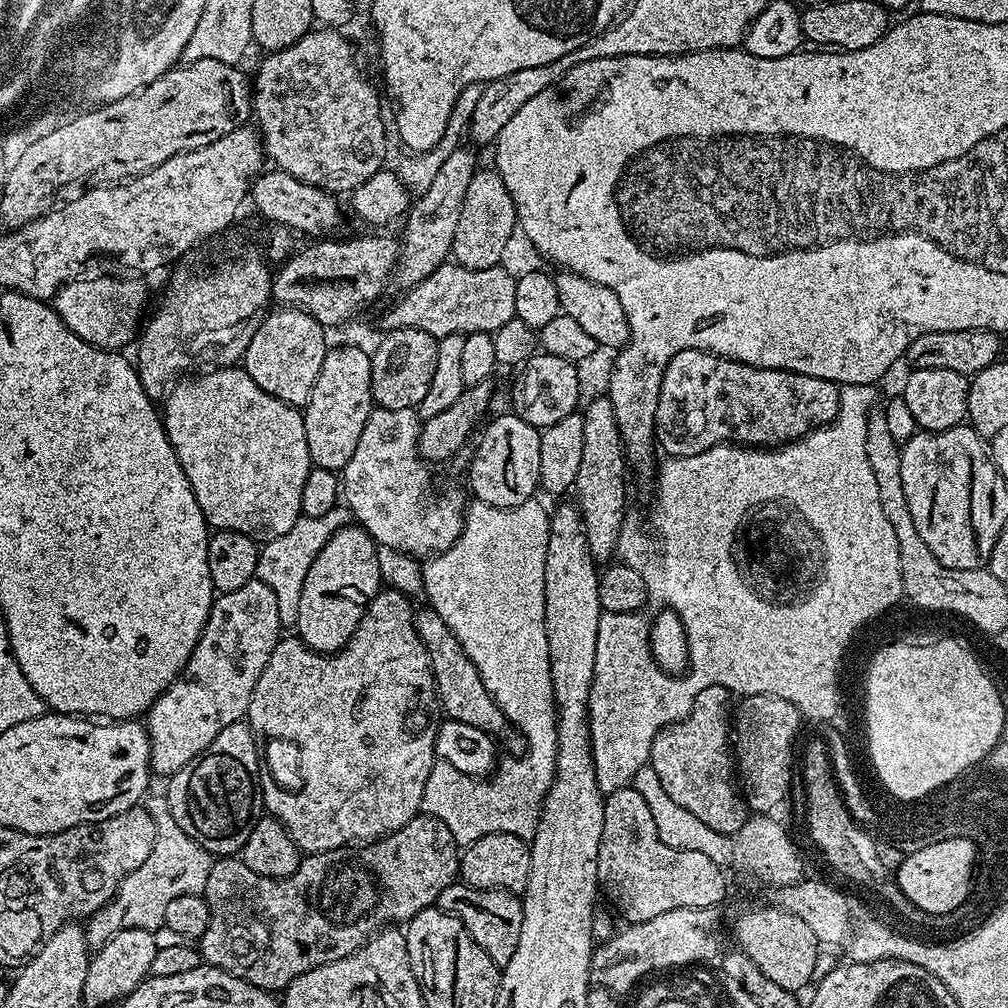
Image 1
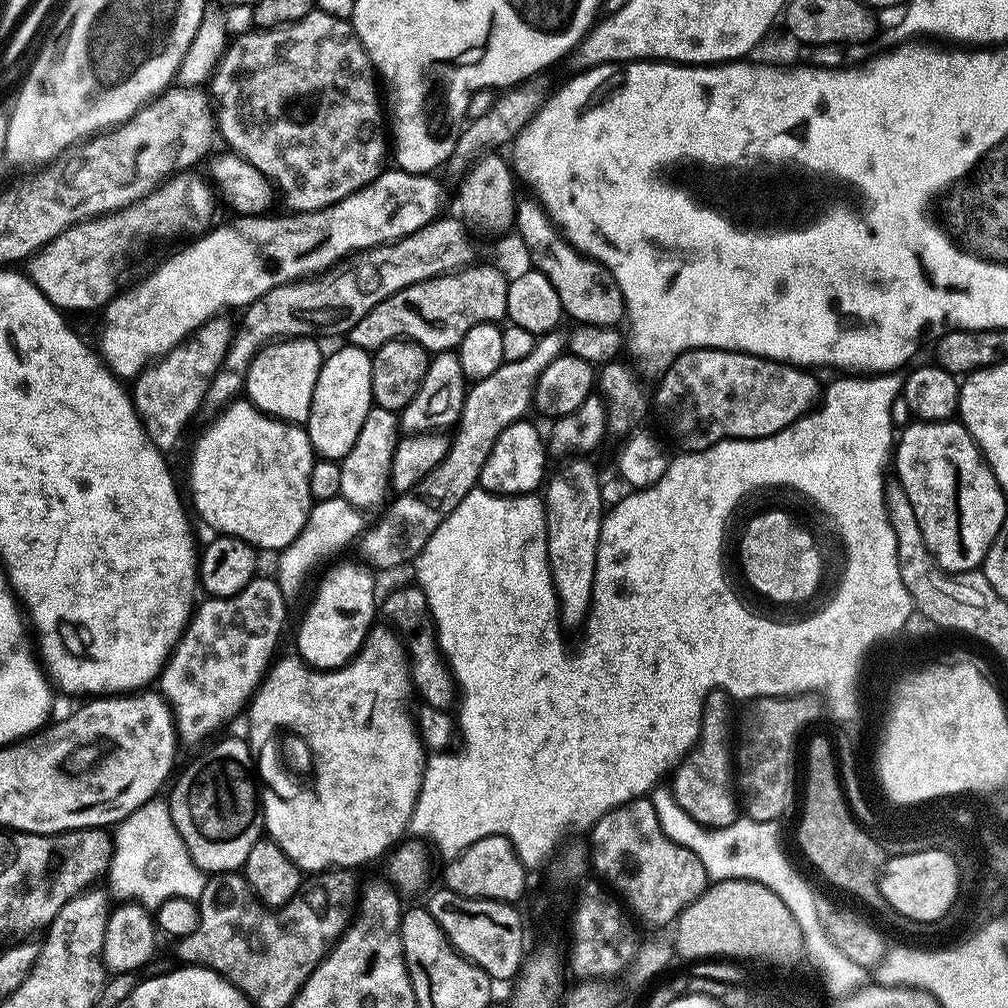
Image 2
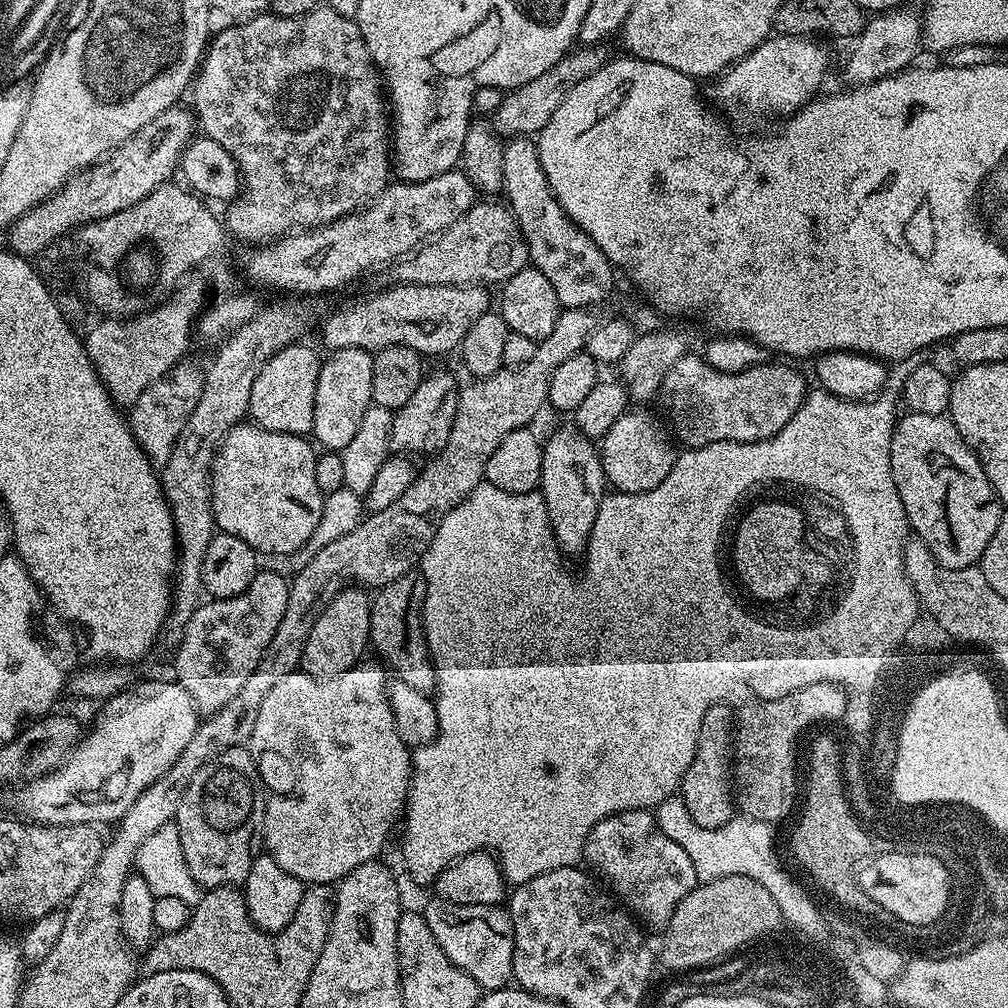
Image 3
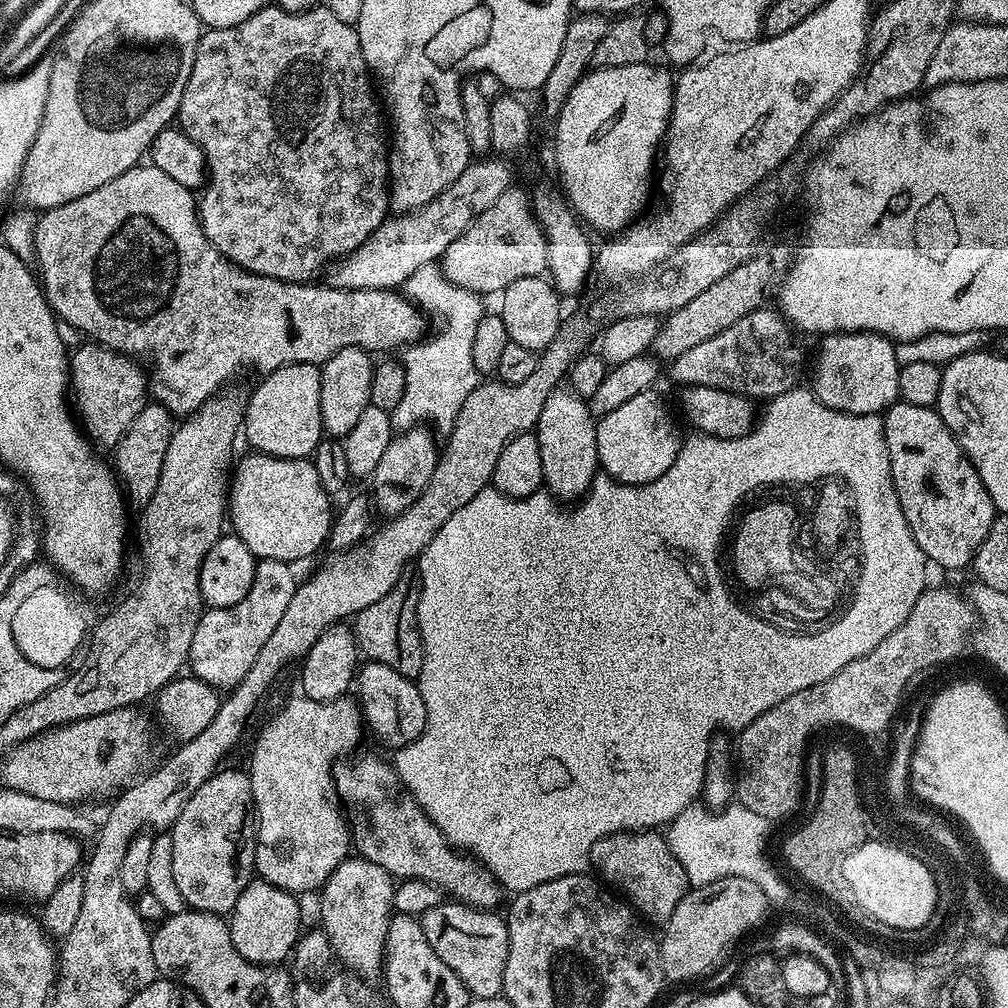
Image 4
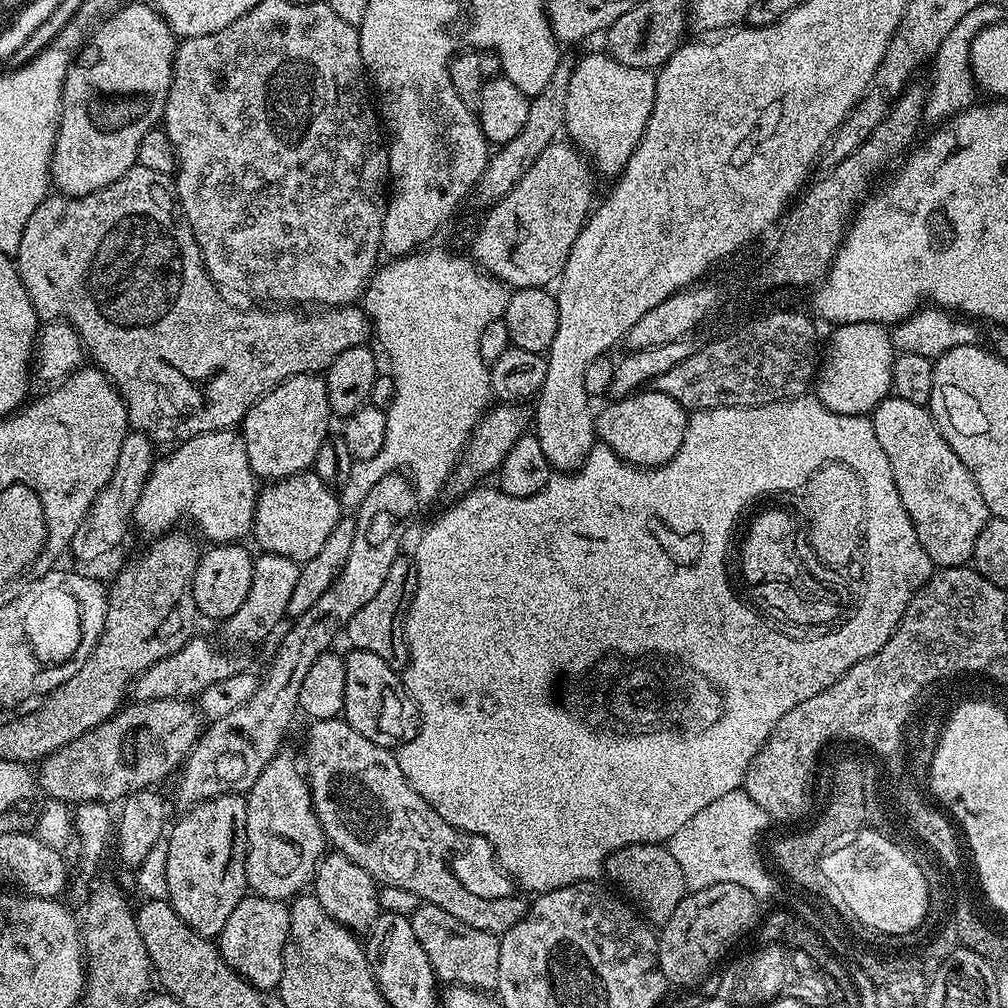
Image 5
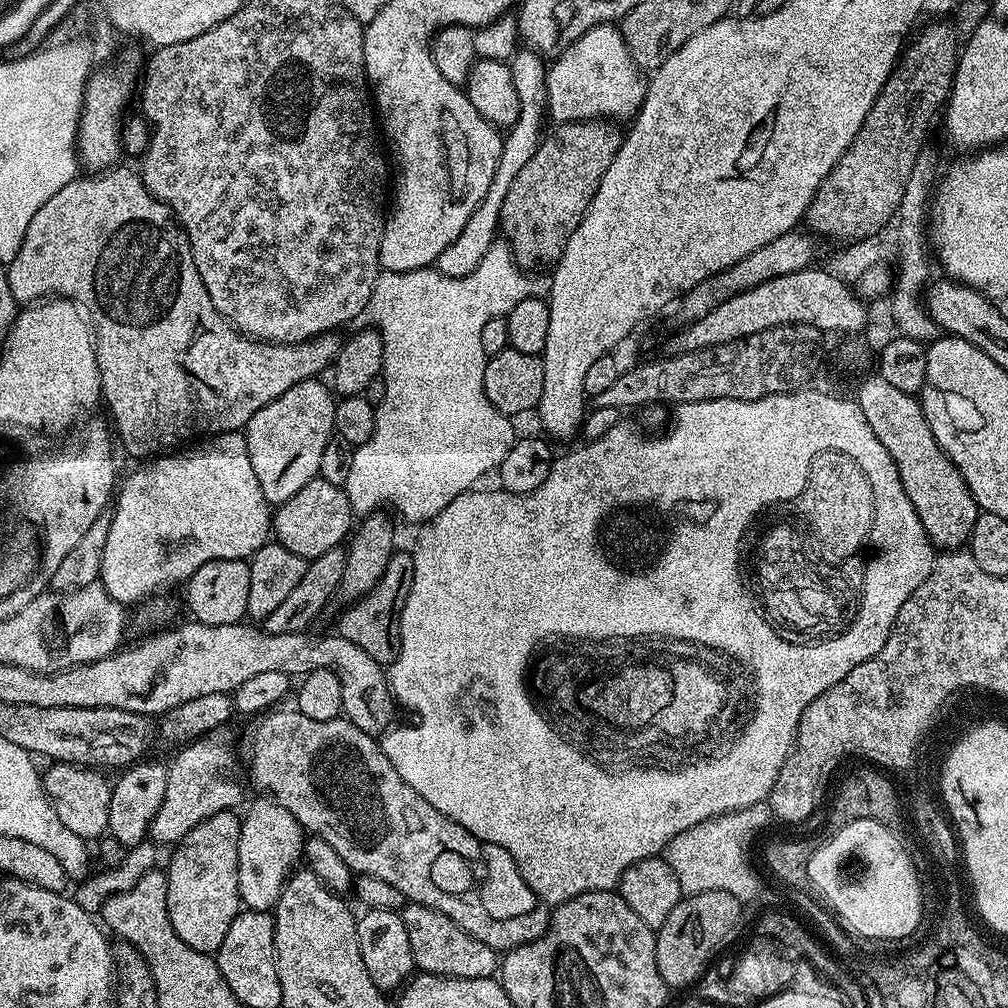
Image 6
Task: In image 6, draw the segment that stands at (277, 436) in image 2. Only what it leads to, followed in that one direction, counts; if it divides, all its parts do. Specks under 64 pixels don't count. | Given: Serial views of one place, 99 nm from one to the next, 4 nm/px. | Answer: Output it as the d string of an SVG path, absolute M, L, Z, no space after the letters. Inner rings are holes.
M319 478L306 482L306 486L302 486L294 498L275 509L272 517L275 539L306 562L326 554L326 550L341 547L349 539L353 528L354 513L343 488Z

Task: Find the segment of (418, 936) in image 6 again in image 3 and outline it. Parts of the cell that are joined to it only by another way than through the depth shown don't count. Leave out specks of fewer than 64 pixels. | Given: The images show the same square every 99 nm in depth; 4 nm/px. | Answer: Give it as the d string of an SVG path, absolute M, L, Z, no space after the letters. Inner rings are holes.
M432 898L432 901L422 908L422 915L430 926L430 934L434 934L438 946L442 946L442 954L446 954L446 958L450 958L454 966L470 974L470 978L474 978L474 982L478 982L481 989L509 987L514 962L514 926L503 907L495 904L455 904L449 900Z

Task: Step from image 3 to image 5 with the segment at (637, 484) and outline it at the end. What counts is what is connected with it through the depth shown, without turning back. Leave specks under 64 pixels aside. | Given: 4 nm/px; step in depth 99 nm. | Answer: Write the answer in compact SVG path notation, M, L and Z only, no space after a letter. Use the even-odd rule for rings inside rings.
M639 390L630 396L616 398L609 408L595 413L597 437L609 444L628 464L637 464L640 468L657 468L659 464L670 462L674 454L678 454L678 446L682 446L682 438L686 434L689 413L670 394L662 394L655 390Z

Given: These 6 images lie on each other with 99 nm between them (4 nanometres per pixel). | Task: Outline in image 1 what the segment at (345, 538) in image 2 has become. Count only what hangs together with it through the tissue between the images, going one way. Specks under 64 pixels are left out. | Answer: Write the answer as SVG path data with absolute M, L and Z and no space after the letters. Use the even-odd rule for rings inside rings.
M344 506L331 508L321 516L301 514L298 522L294 522L294 526L286 530L286 534L278 534L278 538L263 541L255 579L266 582L270 590L274 590L274 598L278 598L278 618L281 625L295 625L298 601L302 598L302 582L306 582L306 574L310 566L314 566L314 558L318 558L322 546L326 546L332 535L349 523L349 520L350 513Z

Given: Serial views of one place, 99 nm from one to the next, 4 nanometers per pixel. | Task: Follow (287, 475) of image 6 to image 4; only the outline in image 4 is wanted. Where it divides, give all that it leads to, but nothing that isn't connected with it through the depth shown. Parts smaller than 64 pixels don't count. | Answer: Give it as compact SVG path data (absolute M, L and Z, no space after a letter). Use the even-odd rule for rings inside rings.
M287 364L267 373L264 380L246 400L243 439L248 439L249 449L262 452L266 456L277 456L287 460L303 460L311 457L325 435L322 426L322 406L320 405L320 368L315 364Z

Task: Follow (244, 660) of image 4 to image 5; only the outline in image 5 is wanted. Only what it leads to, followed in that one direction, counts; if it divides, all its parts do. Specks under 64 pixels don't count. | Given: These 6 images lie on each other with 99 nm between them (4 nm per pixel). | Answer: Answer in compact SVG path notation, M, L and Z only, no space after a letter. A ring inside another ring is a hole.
M273 552L257 555L252 561L252 585L250 594L246 594L246 602L242 602L242 606L238 606L238 610L234 614L230 614L228 620L223 621L222 628L224 628L225 638L228 640L264 640L280 623L283 625L288 616L290 593L294 591L294 586L298 583L299 573L300 564L290 558L279 556Z

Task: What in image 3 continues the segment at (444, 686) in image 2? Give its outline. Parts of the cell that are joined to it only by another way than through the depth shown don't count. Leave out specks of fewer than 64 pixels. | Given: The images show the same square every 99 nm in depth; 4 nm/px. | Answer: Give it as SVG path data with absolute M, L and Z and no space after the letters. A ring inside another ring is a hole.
M413 570L402 574L402 578L394 578L394 582L379 589L371 597L372 613L368 638L371 647L376 647L377 654L381 656L379 659L396 680L406 682L406 686L418 690L418 694L432 696L436 690L436 671L432 658L428 655L429 643L424 637L425 598L426 582L419 571Z

